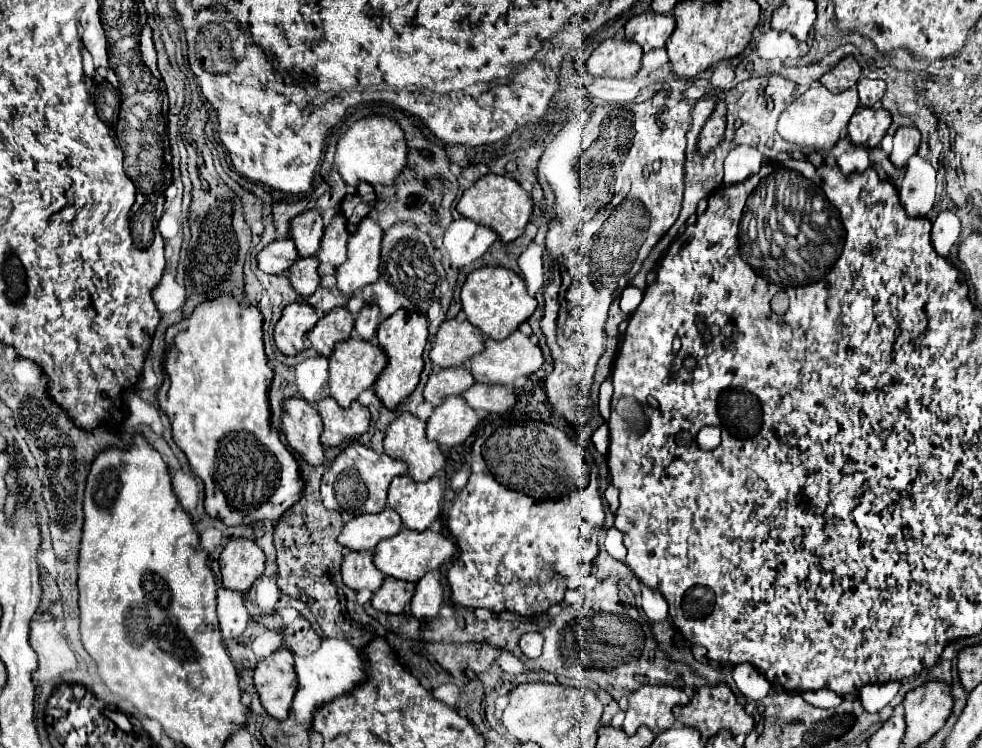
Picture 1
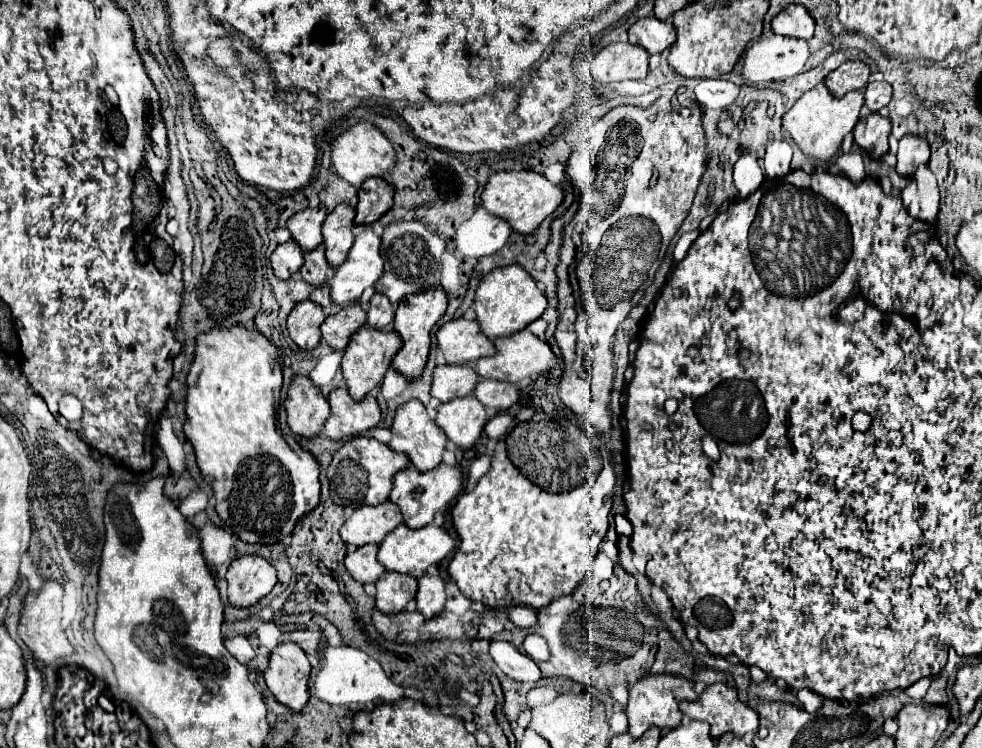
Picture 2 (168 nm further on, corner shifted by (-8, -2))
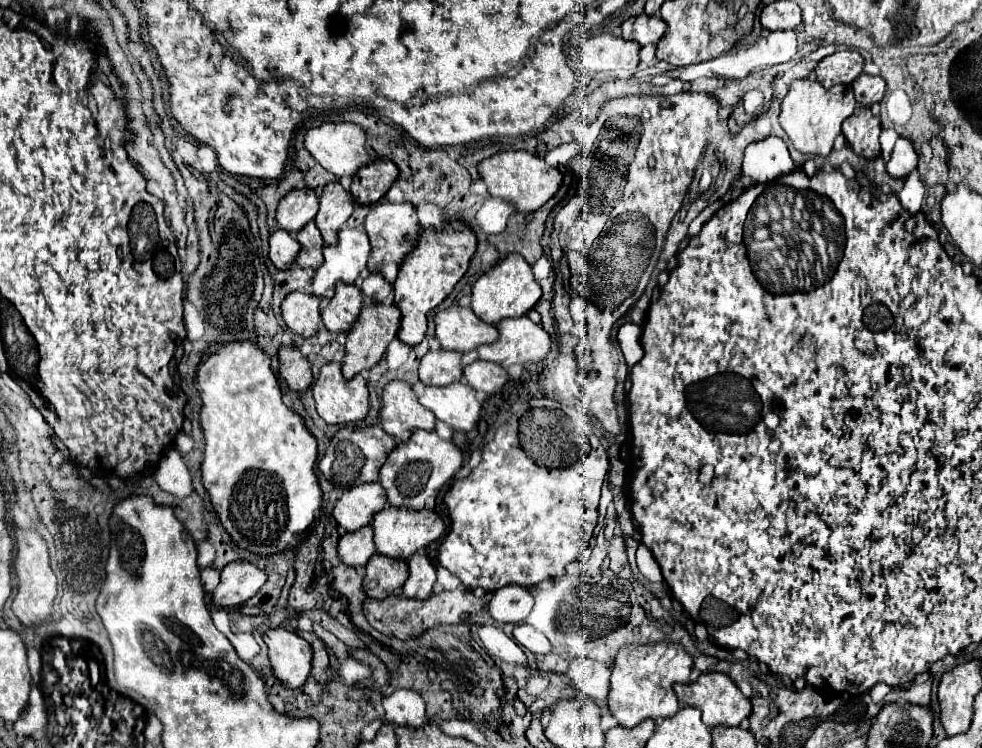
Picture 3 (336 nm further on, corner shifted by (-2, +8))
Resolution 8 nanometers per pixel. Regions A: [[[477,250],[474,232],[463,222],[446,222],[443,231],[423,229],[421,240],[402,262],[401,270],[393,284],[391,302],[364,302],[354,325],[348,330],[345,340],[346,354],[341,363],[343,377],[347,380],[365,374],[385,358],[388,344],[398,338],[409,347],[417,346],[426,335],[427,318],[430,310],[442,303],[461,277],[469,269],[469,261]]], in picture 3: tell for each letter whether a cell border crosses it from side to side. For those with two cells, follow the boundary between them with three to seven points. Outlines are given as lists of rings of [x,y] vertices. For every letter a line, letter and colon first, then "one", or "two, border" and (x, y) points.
A: two, border (390, 302), (397, 308), (401, 316), (397, 337)

